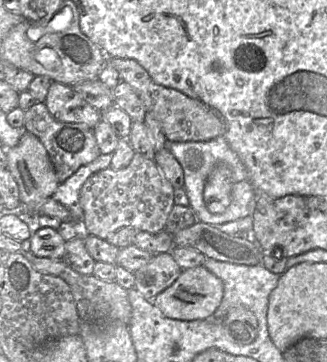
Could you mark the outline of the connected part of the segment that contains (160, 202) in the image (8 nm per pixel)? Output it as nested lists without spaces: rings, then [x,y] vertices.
[[[135,154],[130,164],[121,170],[107,168],[91,175],[83,184],[80,192],[80,204],[84,211],[82,221],[83,234],[97,236],[101,239],[123,227],[135,227],[139,231],[158,233],[165,231],[168,217],[176,205],[175,188],[165,177],[155,160],[146,159]]]

